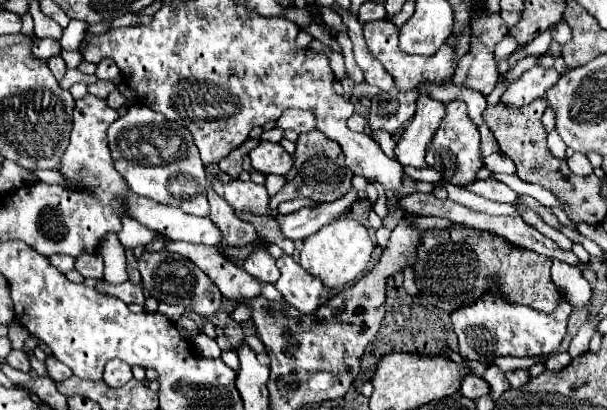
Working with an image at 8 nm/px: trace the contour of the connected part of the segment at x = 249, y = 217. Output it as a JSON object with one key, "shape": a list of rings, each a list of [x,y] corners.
{"shape":[[[236,213],[236,215],[256,229],[258,235],[268,244],[275,244],[286,254],[292,255],[295,250],[294,242],[283,236],[280,229],[276,228],[276,220],[273,217],[257,217],[251,213]]]}

